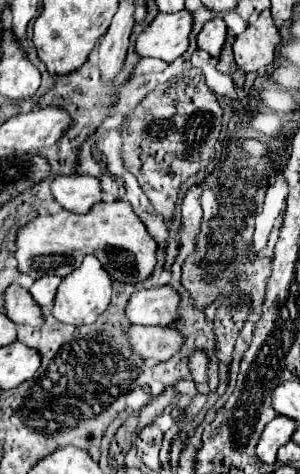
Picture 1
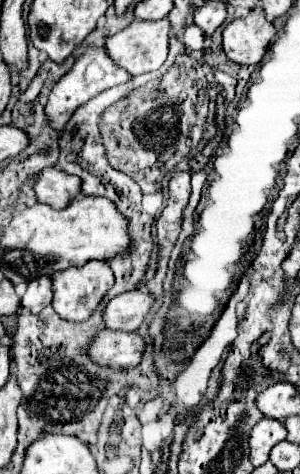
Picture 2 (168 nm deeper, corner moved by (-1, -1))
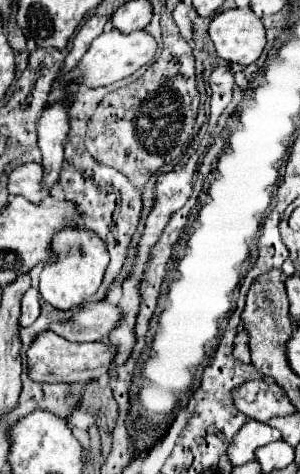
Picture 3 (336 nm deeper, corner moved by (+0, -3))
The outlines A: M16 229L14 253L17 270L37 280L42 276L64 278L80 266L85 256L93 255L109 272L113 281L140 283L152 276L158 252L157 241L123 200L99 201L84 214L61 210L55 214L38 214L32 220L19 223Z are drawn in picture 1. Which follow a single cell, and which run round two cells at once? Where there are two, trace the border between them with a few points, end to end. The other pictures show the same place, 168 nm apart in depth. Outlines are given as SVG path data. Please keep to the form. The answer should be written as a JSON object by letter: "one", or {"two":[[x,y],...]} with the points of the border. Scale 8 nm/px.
{"A":"one"}

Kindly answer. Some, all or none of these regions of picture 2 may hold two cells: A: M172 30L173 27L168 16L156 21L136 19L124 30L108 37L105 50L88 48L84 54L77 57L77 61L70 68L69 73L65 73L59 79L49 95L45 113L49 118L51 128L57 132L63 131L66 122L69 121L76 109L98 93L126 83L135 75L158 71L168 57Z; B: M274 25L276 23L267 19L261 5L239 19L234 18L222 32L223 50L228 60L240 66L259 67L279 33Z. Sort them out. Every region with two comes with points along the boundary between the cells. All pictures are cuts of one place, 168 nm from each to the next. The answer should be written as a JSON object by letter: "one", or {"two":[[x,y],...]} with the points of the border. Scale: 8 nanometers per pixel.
{"A":{"two":[[105,50],[105,53],[116,64],[125,68],[133,75]]},"B":"one"}

